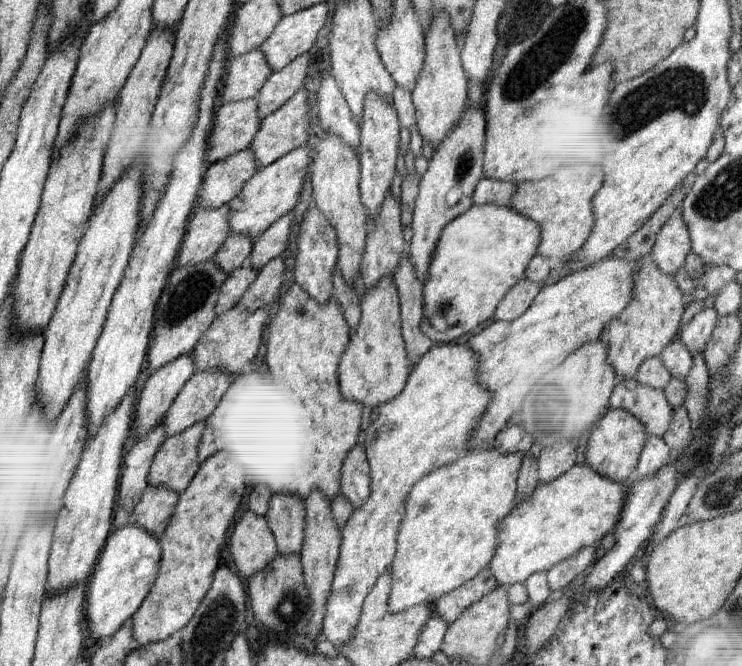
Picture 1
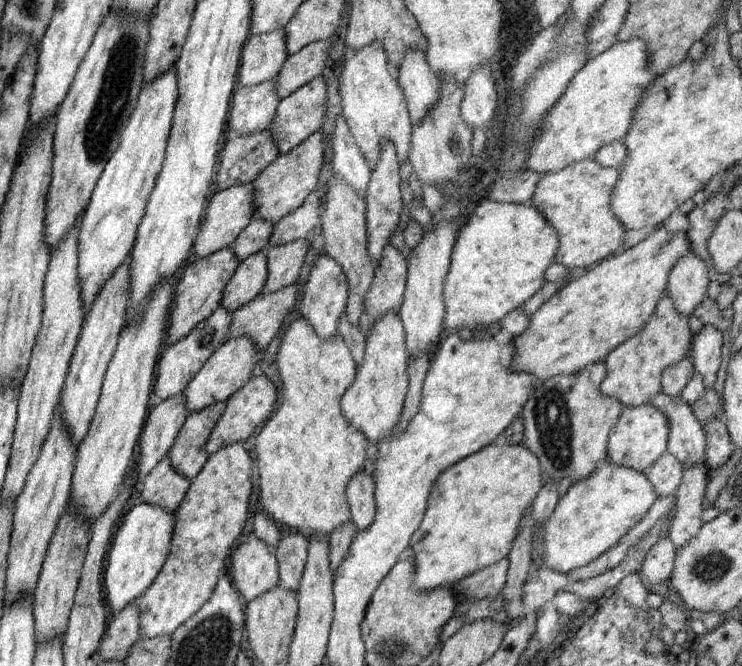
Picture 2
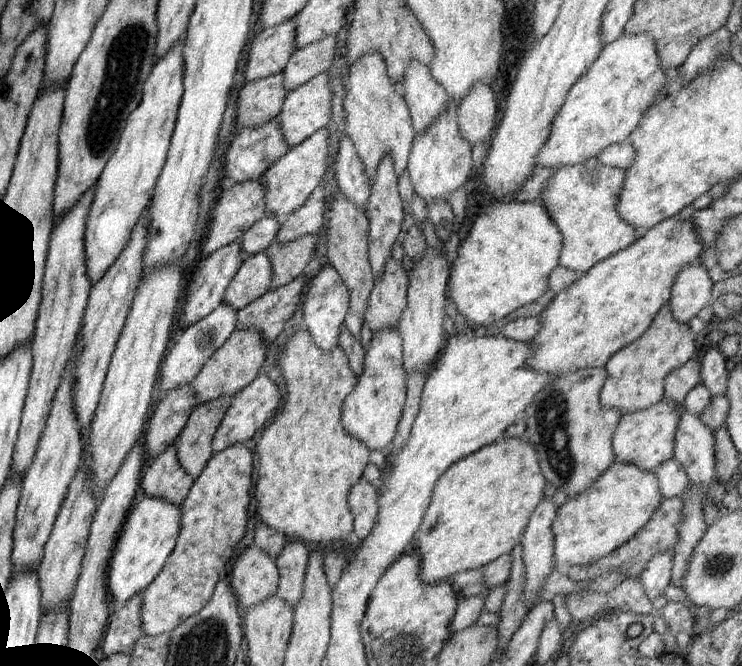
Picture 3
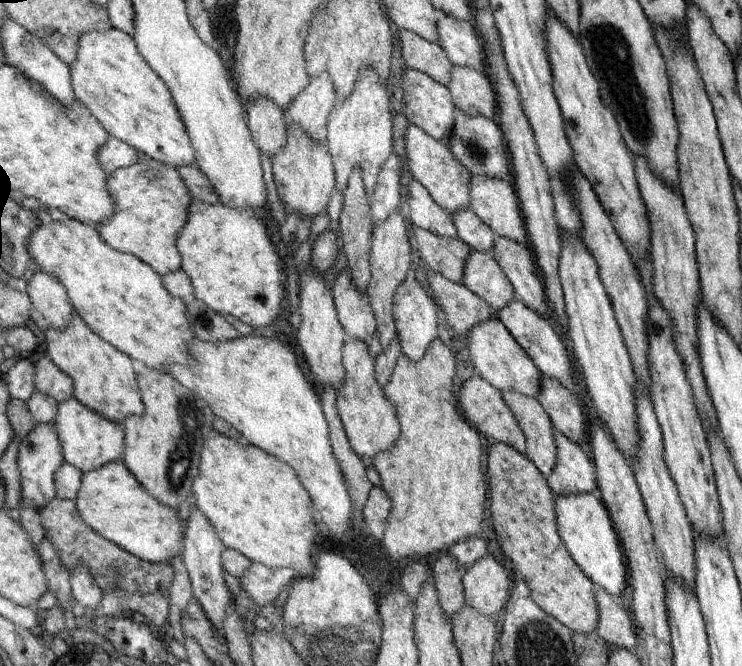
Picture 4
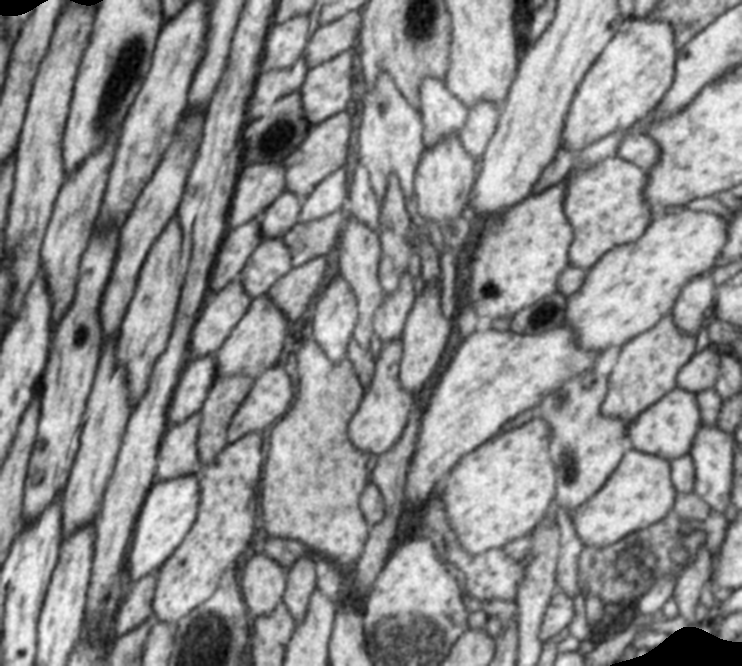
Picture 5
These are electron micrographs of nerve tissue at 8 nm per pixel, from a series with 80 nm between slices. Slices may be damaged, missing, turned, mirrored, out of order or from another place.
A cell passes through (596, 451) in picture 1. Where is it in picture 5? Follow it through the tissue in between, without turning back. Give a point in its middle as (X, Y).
(666, 430)

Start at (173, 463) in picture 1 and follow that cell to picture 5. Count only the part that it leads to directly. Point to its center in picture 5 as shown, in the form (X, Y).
(227, 394)

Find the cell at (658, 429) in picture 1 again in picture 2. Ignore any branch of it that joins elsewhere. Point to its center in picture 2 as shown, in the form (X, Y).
(686, 438)

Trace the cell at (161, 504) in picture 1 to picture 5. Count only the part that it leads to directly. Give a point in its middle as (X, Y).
(178, 456)

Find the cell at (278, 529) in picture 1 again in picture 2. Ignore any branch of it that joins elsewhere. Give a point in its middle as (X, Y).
(291, 551)

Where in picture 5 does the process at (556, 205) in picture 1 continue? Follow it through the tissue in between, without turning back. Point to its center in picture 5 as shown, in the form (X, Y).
(605, 206)

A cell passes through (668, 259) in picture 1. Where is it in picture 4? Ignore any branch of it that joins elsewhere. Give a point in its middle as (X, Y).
(46, 294)

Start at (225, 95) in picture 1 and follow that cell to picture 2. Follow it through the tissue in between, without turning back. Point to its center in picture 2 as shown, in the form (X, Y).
(262, 58)

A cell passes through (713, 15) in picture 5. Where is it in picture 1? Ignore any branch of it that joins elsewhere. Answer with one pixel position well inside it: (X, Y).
(643, 29)

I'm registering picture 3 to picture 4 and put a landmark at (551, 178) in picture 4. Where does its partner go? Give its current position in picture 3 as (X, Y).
(190, 178)

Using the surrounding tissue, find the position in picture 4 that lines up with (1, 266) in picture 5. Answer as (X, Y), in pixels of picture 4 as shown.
(735, 257)

